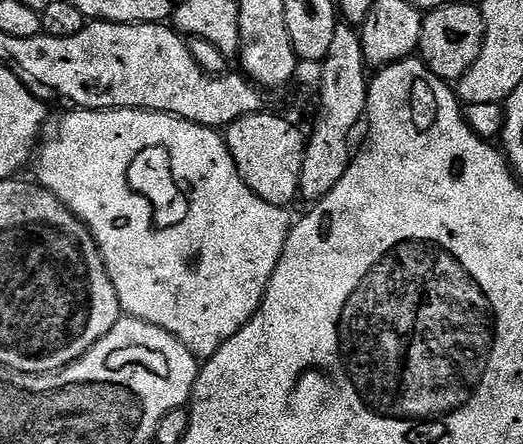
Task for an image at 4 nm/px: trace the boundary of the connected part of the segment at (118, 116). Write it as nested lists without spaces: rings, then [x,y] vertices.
[[[75,108],[70,112],[72,114],[67,114],[60,120],[59,127],[55,130],[55,135],[53,135],[48,142],[46,139],[46,141],[38,147],[37,153],[33,158],[33,167],[35,166],[35,175],[33,175],[34,181],[42,186],[44,190],[49,190],[53,196],[57,196],[57,200],[61,200],[61,204],[63,204],[65,208],[69,208],[72,214],[76,214],[80,220],[87,225],[87,231],[91,233],[93,240],[97,244],[97,248],[101,252],[103,263],[109,272],[109,280],[113,280],[113,288],[119,297],[119,308],[124,315],[132,318],[140,318],[149,324],[153,324],[157,328],[161,328],[165,332],[169,332],[173,336],[177,336],[177,340],[181,340],[181,344],[185,344],[185,348],[189,348],[189,352],[193,352],[196,358],[200,360],[212,358],[217,352],[217,348],[221,348],[221,344],[225,344],[225,340],[229,340],[234,334],[241,332],[241,328],[245,328],[245,324],[250,322],[251,317],[259,311],[259,306],[263,302],[269,280],[281,260],[281,252],[287,243],[287,234],[292,228],[293,218],[287,215],[288,211],[284,209],[284,207],[274,206],[265,200],[261,200],[247,187],[245,180],[241,180],[241,176],[237,172],[237,164],[233,164],[233,156],[229,152],[224,135],[220,133],[218,129],[209,126],[198,126],[184,118],[175,118],[172,114],[158,114],[152,110],[85,110]]]

